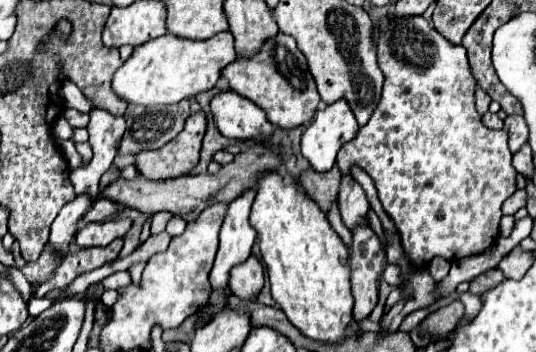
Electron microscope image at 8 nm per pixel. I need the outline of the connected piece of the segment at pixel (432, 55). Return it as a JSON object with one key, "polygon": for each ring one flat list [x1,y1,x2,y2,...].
{"polygon":[[411,16,409,20,387,20,381,18,379,20,379,44,377,44,377,60,379,60,379,68,385,74,385,84,383,84,383,96,379,106,375,108,373,116,369,118,369,122,365,126,361,126,355,134,355,138,351,142,345,142,337,154,337,164,341,168,341,174,349,174,349,168,353,164,361,166,375,182,377,192,379,192,379,200,385,208,385,212,389,214,389,218,395,222,399,236,401,236,401,246,403,252,407,254,407,258,411,258,411,262,415,262,415,266,423,266,429,264,435,256,441,256,449,262,467,258,467,256,475,256,475,254,483,254,487,248,493,246,493,242,499,236,499,220,503,216,501,212,501,204,507,200,507,196,511,196,517,188,515,188,515,168,511,164,511,150,507,146,507,130,489,130,483,126,481,116,475,108,475,80,471,76,469,70,469,62,467,62,467,50,461,44,453,44,447,38,443,38,425,18,421,16]]}

